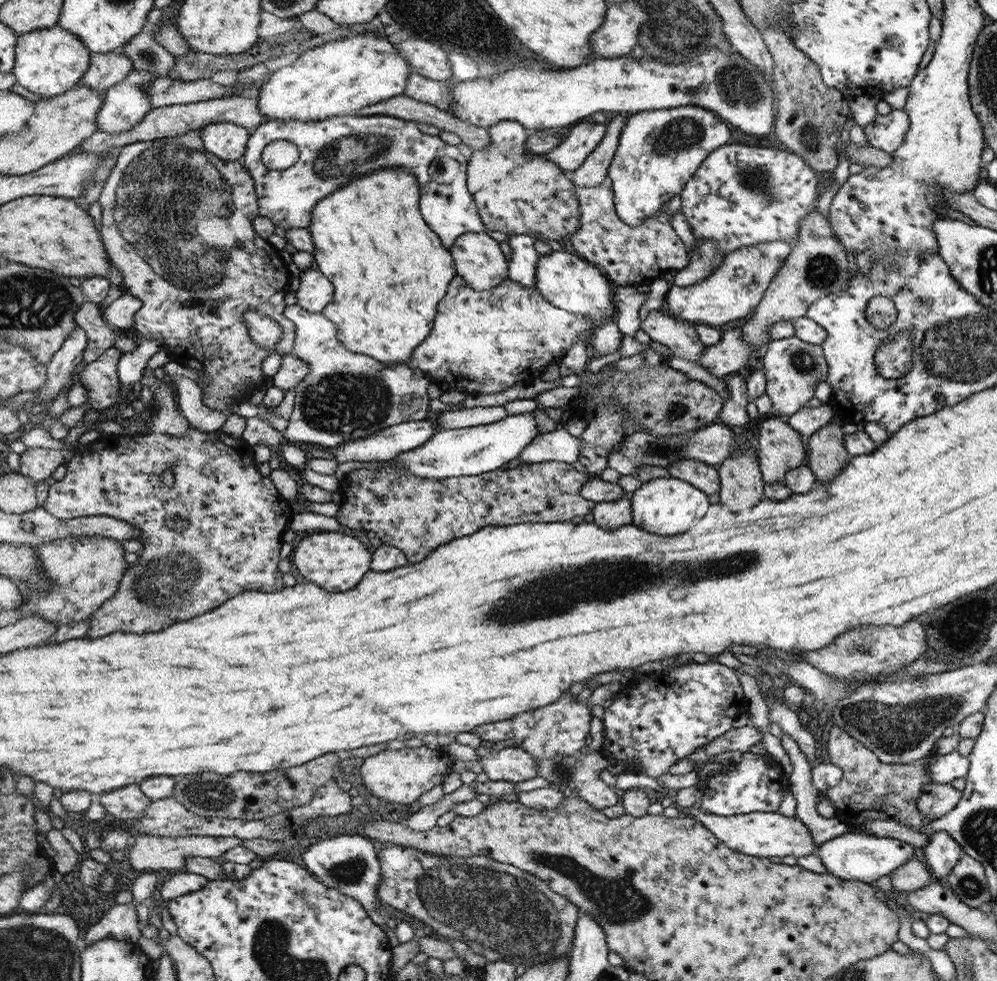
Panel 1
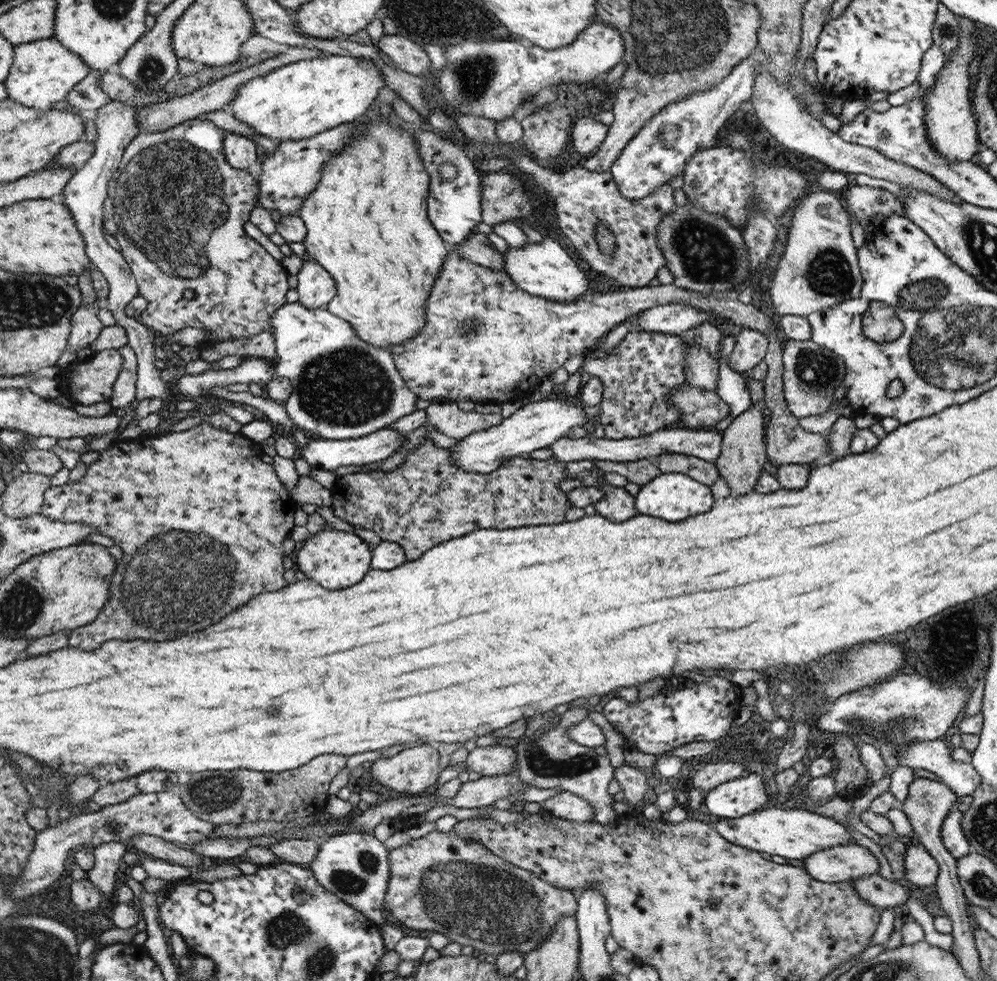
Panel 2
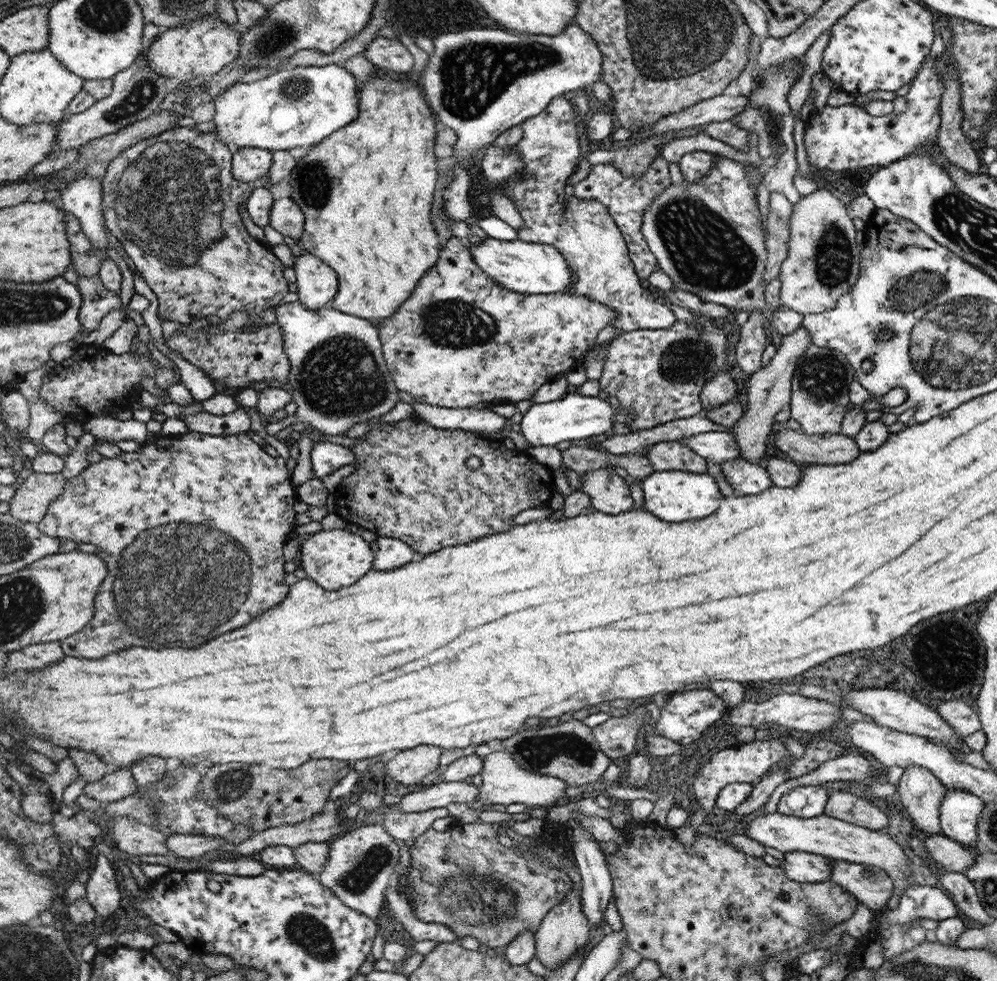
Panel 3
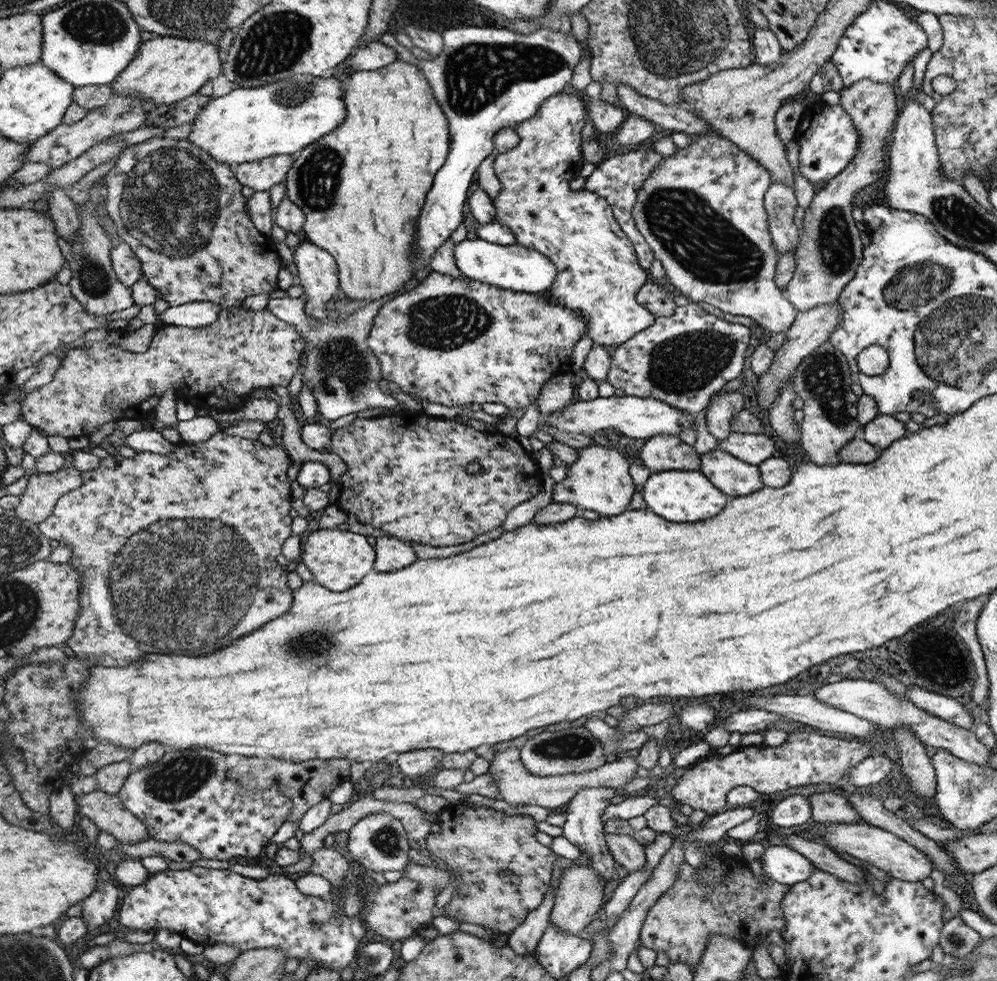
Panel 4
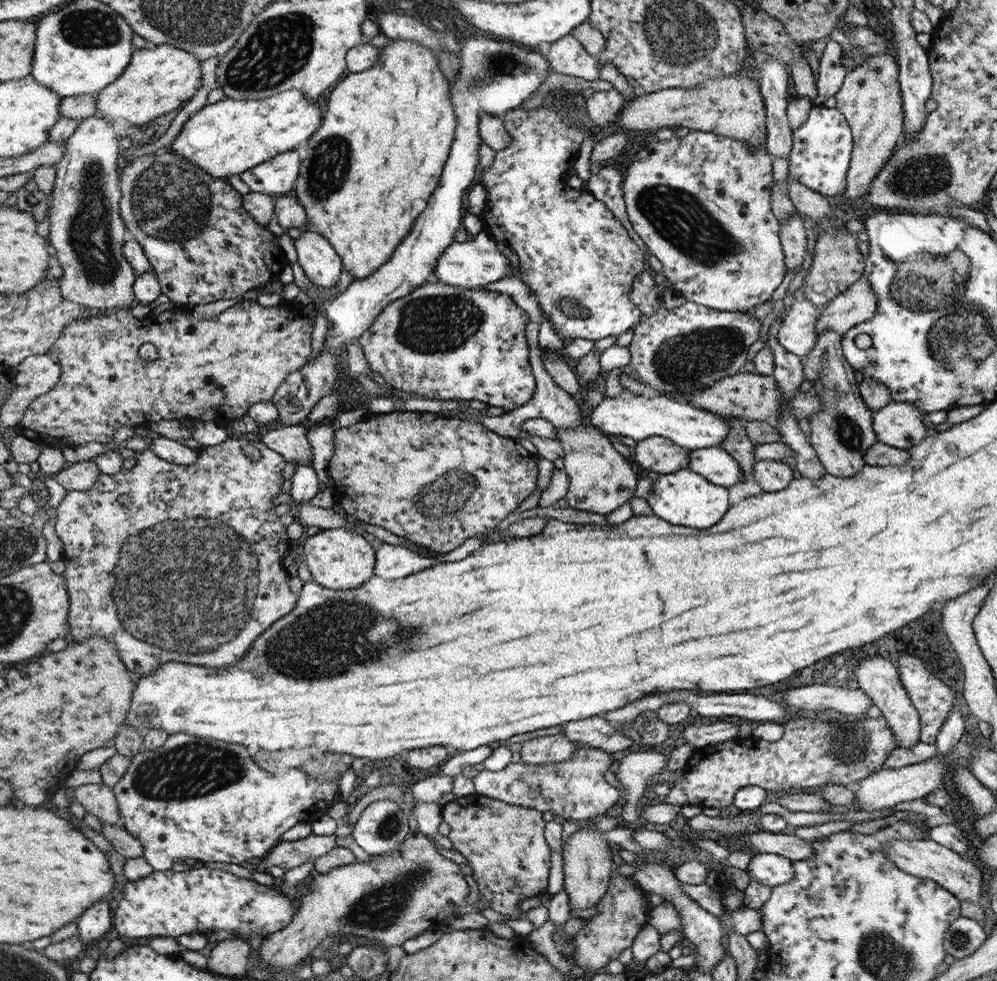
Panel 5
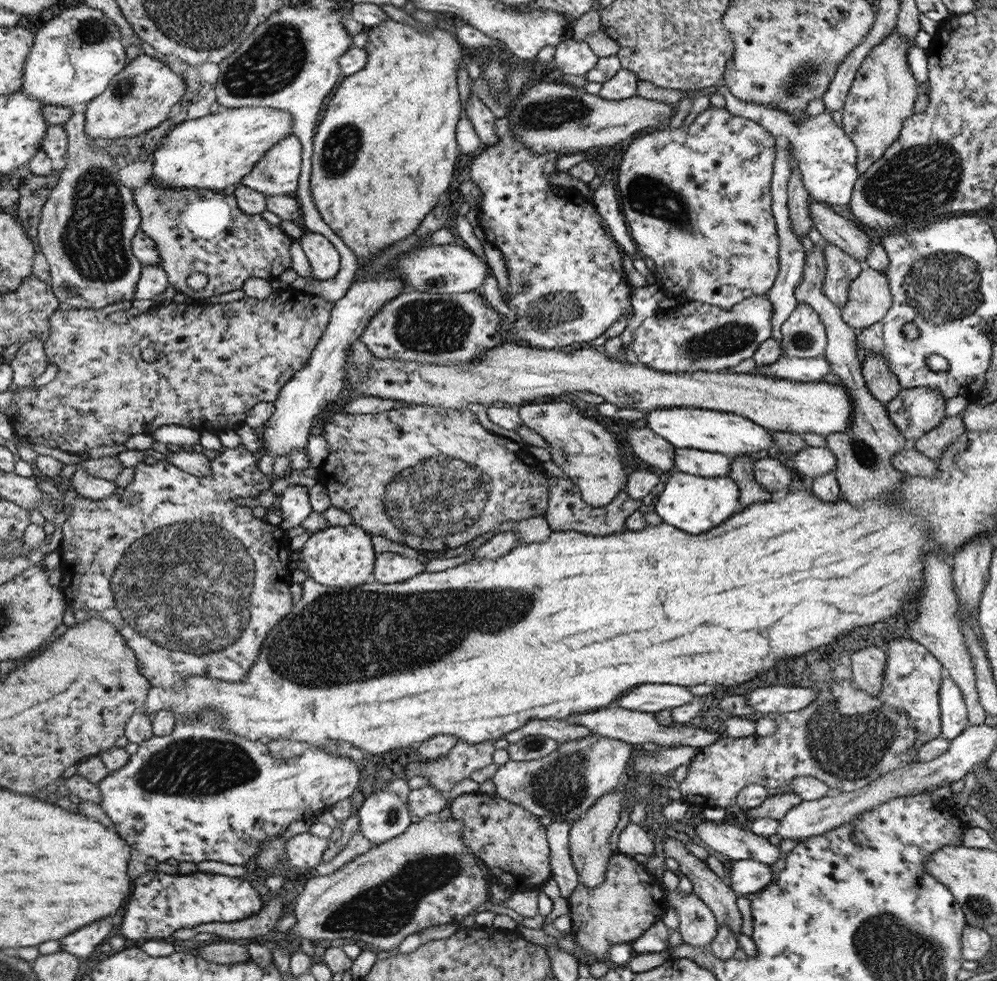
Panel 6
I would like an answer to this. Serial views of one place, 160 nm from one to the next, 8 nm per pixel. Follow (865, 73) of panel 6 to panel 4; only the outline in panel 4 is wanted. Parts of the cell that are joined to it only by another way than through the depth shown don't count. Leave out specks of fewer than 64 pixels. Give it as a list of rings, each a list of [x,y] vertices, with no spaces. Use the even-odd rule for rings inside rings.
[[[862,79],[850,86],[839,90],[840,105],[852,116],[855,126],[860,131],[861,144],[858,156],[852,160],[840,175],[826,183],[819,192],[813,196],[809,208],[805,209],[804,230],[800,231],[799,245],[795,249],[797,270],[793,279],[786,286],[789,301],[798,312],[811,308],[837,302],[840,299],[844,287],[857,276],[858,267],[862,260],[862,244],[860,244],[860,232],[856,228],[856,222],[852,220],[852,200],[854,196],[864,190],[866,186],[875,184],[886,175],[888,167],[888,147],[891,146],[893,128],[896,126],[897,116],[900,114],[900,96],[897,86],[890,83],[877,83],[870,79]]]

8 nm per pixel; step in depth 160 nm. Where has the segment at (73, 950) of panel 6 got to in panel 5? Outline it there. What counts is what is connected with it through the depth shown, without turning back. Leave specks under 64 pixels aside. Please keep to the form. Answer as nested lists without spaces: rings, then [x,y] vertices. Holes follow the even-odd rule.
[[[100,900],[90,910],[82,914],[82,920],[76,922],[78,926],[78,937],[83,944],[104,936],[112,928],[112,912],[108,906],[108,900]]]

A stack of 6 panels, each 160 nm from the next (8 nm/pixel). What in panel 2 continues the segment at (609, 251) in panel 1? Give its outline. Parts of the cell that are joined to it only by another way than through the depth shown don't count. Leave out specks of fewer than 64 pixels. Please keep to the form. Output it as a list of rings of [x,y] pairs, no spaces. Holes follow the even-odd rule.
[[[520,149],[510,151],[506,157],[520,172],[530,174],[535,187],[546,191],[554,200],[562,234],[595,272],[613,278],[622,288],[645,287],[656,278],[658,269],[666,264],[665,255],[657,243],[657,226],[661,218],[671,213],[675,206],[669,183],[661,184],[646,198],[631,202],[621,195],[611,171],[590,172],[578,166],[560,173],[537,165],[528,152]],[[600,223],[606,225],[617,239],[613,254],[604,254],[596,244],[595,228]]]

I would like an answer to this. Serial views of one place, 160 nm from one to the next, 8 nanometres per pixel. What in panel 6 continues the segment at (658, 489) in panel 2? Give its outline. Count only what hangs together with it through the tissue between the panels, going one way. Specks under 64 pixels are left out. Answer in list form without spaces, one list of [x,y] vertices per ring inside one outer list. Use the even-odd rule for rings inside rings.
[[[671,472],[662,494],[656,498],[651,509],[666,524],[674,524],[676,528],[686,528],[686,532],[708,532],[718,524],[726,522],[738,510],[737,481],[728,475],[703,477],[684,472]]]

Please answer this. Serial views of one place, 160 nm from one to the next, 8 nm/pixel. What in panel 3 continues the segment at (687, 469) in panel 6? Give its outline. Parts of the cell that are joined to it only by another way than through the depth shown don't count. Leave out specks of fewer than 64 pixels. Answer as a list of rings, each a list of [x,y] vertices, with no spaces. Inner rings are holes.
[[[735,459],[719,466],[726,482],[737,494],[755,495],[773,485],[770,475],[759,464]]]

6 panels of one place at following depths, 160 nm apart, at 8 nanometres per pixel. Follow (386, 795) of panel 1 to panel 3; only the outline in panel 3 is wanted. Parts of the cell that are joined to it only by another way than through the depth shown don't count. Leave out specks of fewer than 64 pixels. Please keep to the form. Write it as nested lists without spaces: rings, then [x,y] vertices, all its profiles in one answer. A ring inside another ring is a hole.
[[[421,745],[400,751],[385,763],[385,770],[399,783],[420,785],[428,774],[432,774],[436,770],[436,762],[441,756],[439,746]]]

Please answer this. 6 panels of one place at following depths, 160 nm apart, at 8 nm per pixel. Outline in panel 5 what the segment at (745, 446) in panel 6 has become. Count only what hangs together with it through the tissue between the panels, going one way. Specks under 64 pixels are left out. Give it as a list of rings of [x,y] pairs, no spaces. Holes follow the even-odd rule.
[[[664,395],[622,396],[604,398],[590,415],[592,426],[610,434],[628,436],[635,441],[648,439],[649,436],[664,436],[690,452],[698,448],[718,447],[730,434],[730,424],[721,415],[712,411],[695,408],[685,401]]]

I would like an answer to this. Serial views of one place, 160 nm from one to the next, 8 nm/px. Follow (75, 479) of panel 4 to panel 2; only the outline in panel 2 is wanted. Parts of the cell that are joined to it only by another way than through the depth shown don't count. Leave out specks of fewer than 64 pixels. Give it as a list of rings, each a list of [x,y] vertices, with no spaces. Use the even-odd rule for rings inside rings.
[[[34,472],[16,473],[15,481],[1,497],[5,513],[12,518],[26,518],[41,512],[45,492],[51,487],[50,479]]]

